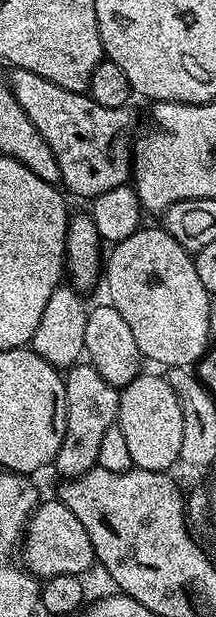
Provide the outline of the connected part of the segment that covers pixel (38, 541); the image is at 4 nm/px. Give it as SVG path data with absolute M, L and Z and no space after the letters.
M51 498L51 500L44 499L40 503L31 516L31 520L27 523L27 530L23 533L21 541L21 563L32 576L46 578L48 576L60 576L61 574L82 577L83 572L89 571L93 566L96 567L97 561L93 542L89 542L89 534L85 530L85 526L81 526L77 514L73 514L73 510L69 510L69 506L65 506L57 498Z

